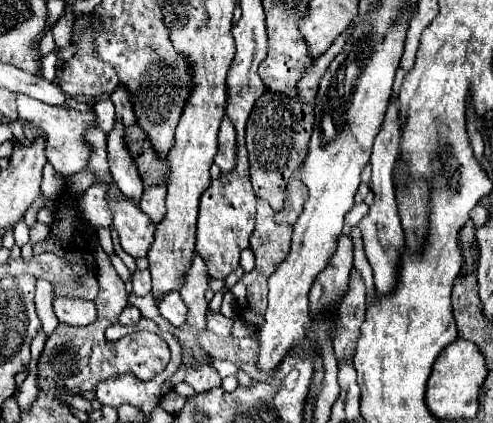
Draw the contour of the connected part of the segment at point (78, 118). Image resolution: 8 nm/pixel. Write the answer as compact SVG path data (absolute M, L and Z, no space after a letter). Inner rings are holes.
M18 95L16 103L18 103L20 119L34 123L36 127L46 131L48 139L46 157L58 173L68 177L68 175L74 175L74 173L86 169L86 163L90 161L90 147L86 147L86 127L96 127L94 111L74 111L74 109L64 109L64 107L50 107L28 95Z

